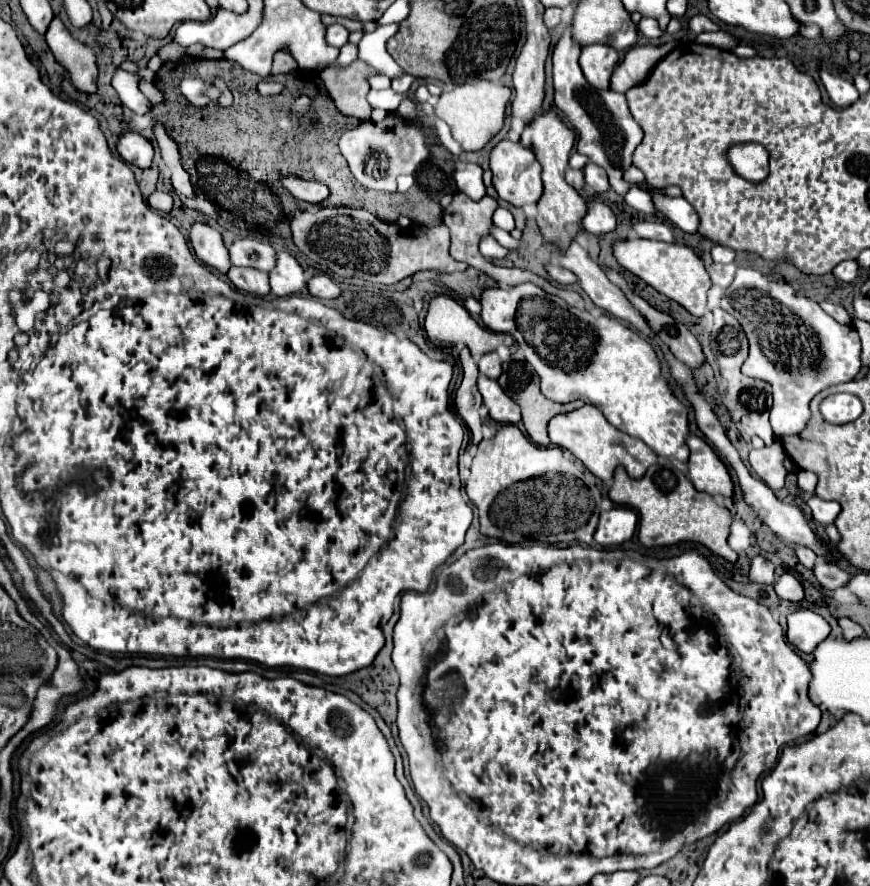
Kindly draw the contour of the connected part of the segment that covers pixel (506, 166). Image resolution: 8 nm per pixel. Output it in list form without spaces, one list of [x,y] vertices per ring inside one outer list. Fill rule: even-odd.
[[[509,139],[499,141],[491,151],[491,171],[493,171],[493,187],[497,189],[499,197],[513,203],[515,207],[523,207],[527,203],[537,203],[543,185],[541,185],[541,165],[535,153],[521,143],[513,143]]]

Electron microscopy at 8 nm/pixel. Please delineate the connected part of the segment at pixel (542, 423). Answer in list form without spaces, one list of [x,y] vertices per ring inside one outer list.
[[[515,353],[511,357],[509,363],[503,365],[503,373],[499,377],[499,385],[501,389],[521,407],[521,413],[523,413],[523,425],[529,433],[529,437],[533,439],[533,443],[537,445],[549,445],[549,437],[547,437],[547,423],[551,417],[559,415],[559,413],[567,413],[567,411],[573,411],[573,409],[579,409],[583,405],[583,401],[571,401],[571,403],[555,403],[547,397],[541,395],[539,391],[539,377],[535,373],[535,369],[525,361],[525,357],[521,353]]]

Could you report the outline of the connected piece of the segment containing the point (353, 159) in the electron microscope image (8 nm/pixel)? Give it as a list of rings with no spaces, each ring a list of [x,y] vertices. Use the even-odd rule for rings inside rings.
[[[397,111],[387,113],[381,123],[373,123],[371,119],[361,121],[339,139],[339,149],[361,185],[387,193],[395,193],[395,179],[399,175],[411,175],[429,155],[425,127],[417,121],[407,123]]]

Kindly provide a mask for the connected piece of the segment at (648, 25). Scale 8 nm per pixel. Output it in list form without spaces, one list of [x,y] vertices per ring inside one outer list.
[[[643,17],[643,19],[639,21],[639,31],[641,31],[647,39],[659,39],[659,37],[663,35],[663,31],[661,31],[659,25],[657,25],[657,21],[655,21],[655,19],[647,19],[647,17]]]

